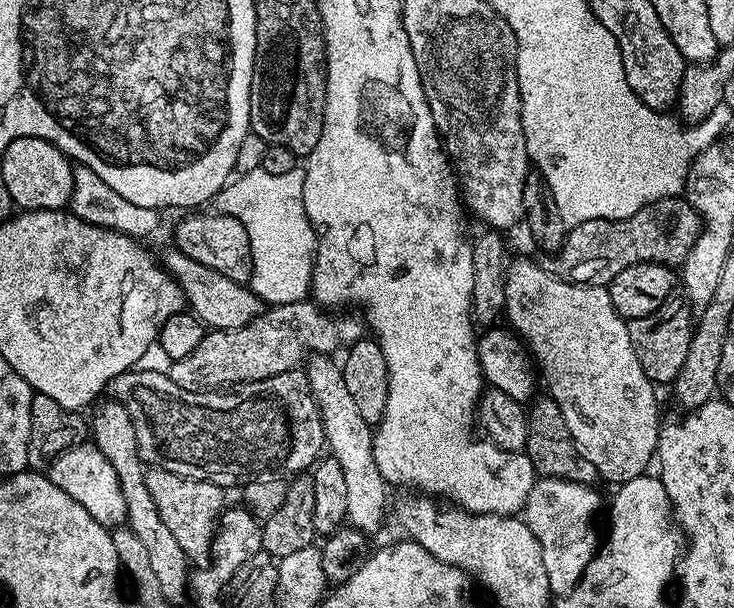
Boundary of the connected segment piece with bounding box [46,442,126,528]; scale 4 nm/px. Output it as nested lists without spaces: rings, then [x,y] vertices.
[[[85,442],[64,451],[47,469],[46,474],[49,480],[69,494],[70,498],[74,498],[104,527],[112,528],[126,522],[125,499],[122,496],[117,471],[107,462],[106,456],[98,450],[95,443]]]

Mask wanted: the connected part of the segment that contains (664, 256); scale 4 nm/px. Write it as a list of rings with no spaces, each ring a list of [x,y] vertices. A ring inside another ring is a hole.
[[[662,198],[642,206],[621,220],[591,220],[571,225],[563,246],[555,253],[551,271],[570,284],[608,285],[626,266],[635,264],[683,265],[689,250],[700,236],[702,221],[687,199]]]

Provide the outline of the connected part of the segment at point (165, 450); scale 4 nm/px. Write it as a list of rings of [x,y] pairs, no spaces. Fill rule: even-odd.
[[[143,368],[114,377],[110,385],[110,396],[122,405],[132,419],[138,454],[145,465],[170,470],[185,480],[220,482],[223,476],[232,480],[235,476],[256,478],[261,474],[284,474],[280,472],[304,474],[321,459],[325,451],[322,418],[303,371],[274,374],[274,378],[263,380],[252,387],[239,387],[238,394],[234,394],[222,390],[182,390],[182,386],[174,386],[167,371],[151,372]]]

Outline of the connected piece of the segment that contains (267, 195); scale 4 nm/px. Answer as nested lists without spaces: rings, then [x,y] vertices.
[[[258,171],[237,175],[217,194],[214,208],[225,216],[238,218],[242,226],[246,226],[252,255],[250,287],[254,295],[268,306],[309,299],[316,231],[304,213],[303,171],[290,174]]]

